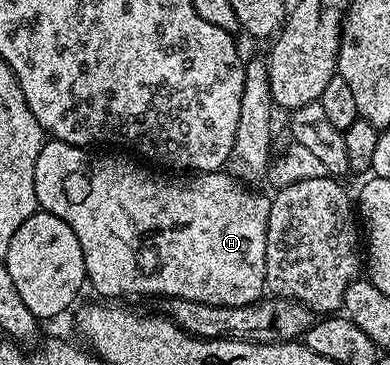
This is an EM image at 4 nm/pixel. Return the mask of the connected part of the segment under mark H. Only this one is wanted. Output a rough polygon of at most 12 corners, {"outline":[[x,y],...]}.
{"outline":[[49,139],[36,203],[100,298],[246,306],[269,197]]}

